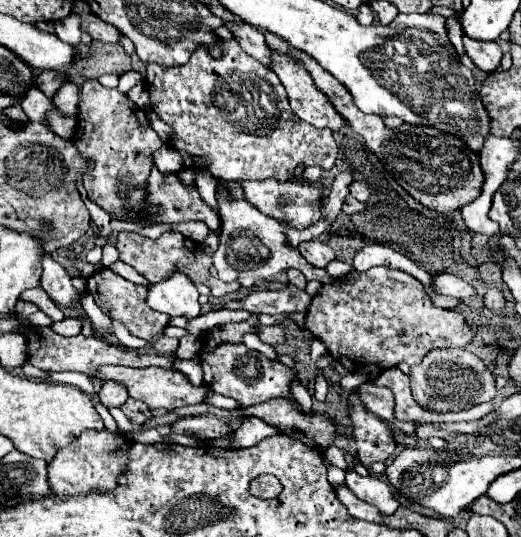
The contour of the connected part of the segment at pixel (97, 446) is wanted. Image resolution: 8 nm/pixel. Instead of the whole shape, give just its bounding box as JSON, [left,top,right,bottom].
[48,430,130,496]

